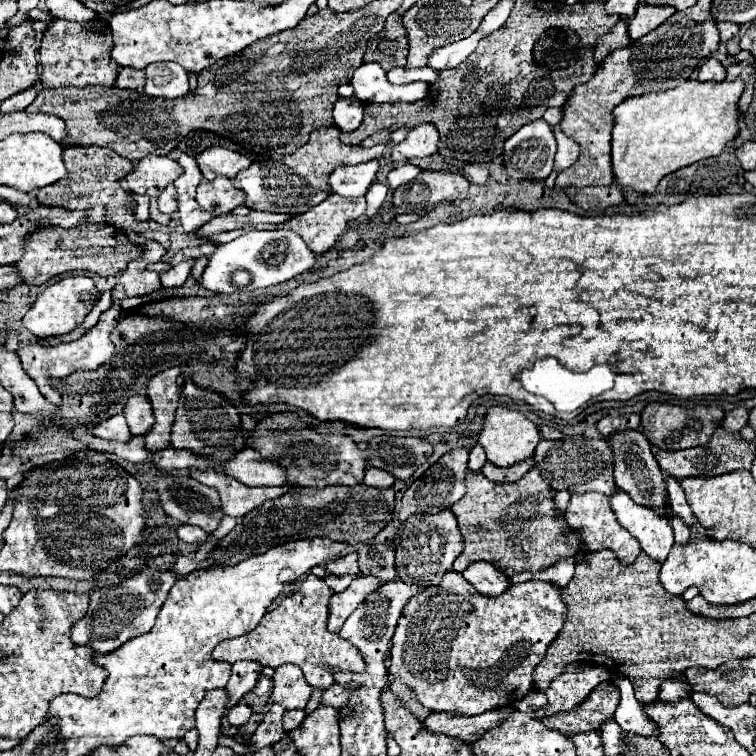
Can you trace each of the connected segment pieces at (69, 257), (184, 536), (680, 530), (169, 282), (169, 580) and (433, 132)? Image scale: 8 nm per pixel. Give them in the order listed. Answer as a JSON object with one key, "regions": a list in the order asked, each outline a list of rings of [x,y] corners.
{"regions":[[[[84,221],[84,225],[70,229],[44,227],[26,239],[24,249],[26,253],[16,263],[16,269],[28,285],[44,285],[48,279],[68,271],[92,271],[104,277],[118,275],[126,269],[130,259],[142,255],[142,249],[134,245],[122,229],[112,225],[96,225],[92,221]]],[[[180,525],[178,537],[184,543],[206,543],[208,533],[204,533],[200,527],[194,527],[194,525]]],[[[680,519],[670,521],[670,525],[672,525],[672,529],[674,529],[674,539],[676,539],[680,545],[688,543],[688,539],[690,539],[690,529],[688,529],[688,525],[684,525],[684,521],[680,521]]],[[[188,259],[188,261],[182,261],[182,263],[170,267],[166,273],[160,273],[160,283],[162,283],[162,287],[164,287],[164,289],[168,289],[168,287],[182,287],[184,281],[188,279],[188,275],[190,275],[192,263],[194,263],[194,261]]],[[[146,569],[120,585],[91,592],[88,608],[90,611],[86,613],[84,619],[80,619],[72,627],[72,641],[76,645],[90,645],[96,653],[104,655],[104,653],[112,653],[126,641],[148,633],[154,627],[156,615],[164,605],[174,581],[176,581],[176,575],[172,569],[166,569],[166,571]]],[[[416,125],[414,129],[410,129],[410,133],[406,135],[406,139],[402,143],[398,143],[392,151],[392,161],[396,163],[404,163],[408,159],[416,159],[416,157],[430,157],[438,151],[438,129],[434,125]]]]}

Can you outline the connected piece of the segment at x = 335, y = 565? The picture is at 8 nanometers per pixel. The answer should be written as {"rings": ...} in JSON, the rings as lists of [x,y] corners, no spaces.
{"rings":[[[348,553],[346,557],[328,561],[326,563],[326,569],[332,575],[352,575],[352,577],[358,577],[360,575],[360,569],[358,569],[356,559],[358,559],[358,553]]]}

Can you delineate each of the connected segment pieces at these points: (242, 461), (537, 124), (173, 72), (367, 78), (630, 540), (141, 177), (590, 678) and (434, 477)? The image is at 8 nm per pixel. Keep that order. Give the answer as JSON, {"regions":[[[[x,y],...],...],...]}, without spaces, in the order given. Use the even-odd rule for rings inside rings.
{"regions":[[[[252,447],[240,451],[238,455],[234,455],[232,461],[224,463],[224,471],[250,487],[260,487],[260,485],[288,487],[284,467],[276,465],[274,461],[264,461]]],[[[544,119],[532,121],[504,143],[506,175],[516,181],[546,179],[552,173],[554,155],[552,127]]],[[[152,63],[146,67],[144,91],[152,97],[176,99],[188,93],[188,73],[178,63]]],[[[378,63],[360,65],[350,83],[362,103],[412,103],[424,99],[428,93],[428,85],[422,81],[410,85],[388,83],[386,71]]],[[[584,493],[584,495],[572,495],[566,511],[564,511],[566,521],[580,531],[582,543],[590,549],[590,551],[600,551],[600,549],[612,549],[616,553],[616,557],[620,557],[622,563],[632,563],[638,553],[642,551],[638,541],[616,521],[616,515],[612,513],[610,505],[608,505],[608,497],[602,493]]],[[[146,155],[134,165],[134,171],[120,181],[120,187],[132,193],[158,197],[162,189],[166,189],[174,183],[176,177],[180,177],[182,171],[184,169],[170,157]]],[[[586,665],[574,673],[562,673],[558,679],[550,683],[548,691],[548,703],[546,703],[546,717],[570,711],[592,693],[596,685],[610,679],[610,671],[604,665]]],[[[454,449],[446,455],[440,457],[438,463],[434,463],[420,479],[416,479],[404,493],[402,497],[402,509],[400,509],[400,521],[406,521],[410,515],[420,515],[420,513],[436,513],[442,509],[452,507],[458,499],[464,497],[466,493],[466,461],[468,461],[468,449]]]]}

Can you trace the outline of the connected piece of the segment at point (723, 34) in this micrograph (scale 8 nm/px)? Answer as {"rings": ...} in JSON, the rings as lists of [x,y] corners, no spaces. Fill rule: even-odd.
{"rings":[[[720,23],[718,25],[718,29],[720,29],[720,39],[722,39],[722,43],[726,43],[728,39],[732,39],[732,37],[736,37],[738,35],[738,31],[740,31],[740,25],[736,25],[736,23]]]}

